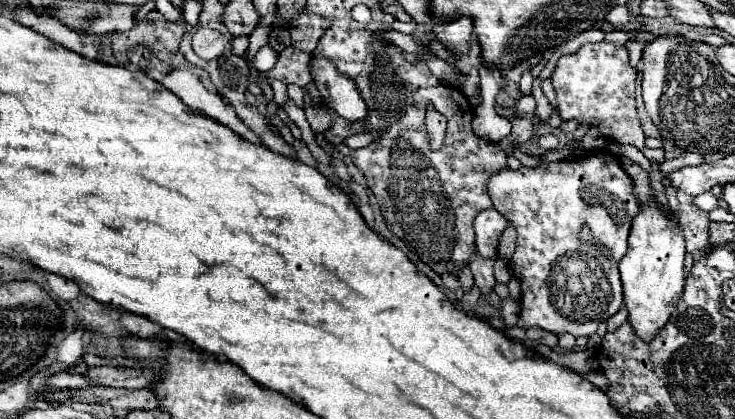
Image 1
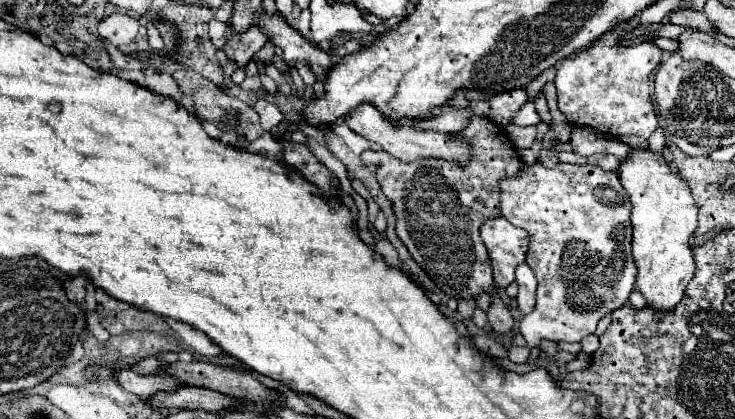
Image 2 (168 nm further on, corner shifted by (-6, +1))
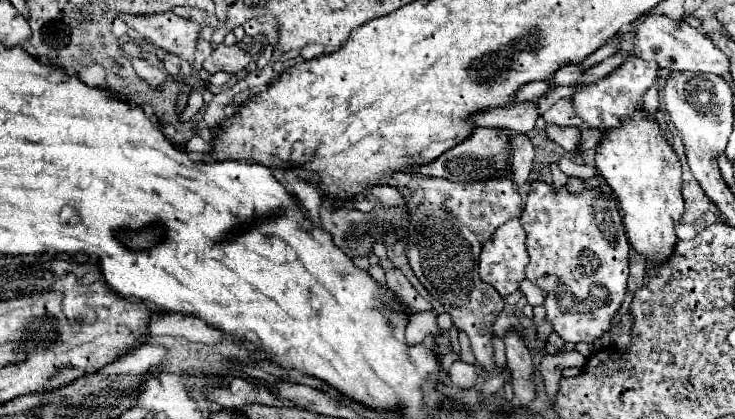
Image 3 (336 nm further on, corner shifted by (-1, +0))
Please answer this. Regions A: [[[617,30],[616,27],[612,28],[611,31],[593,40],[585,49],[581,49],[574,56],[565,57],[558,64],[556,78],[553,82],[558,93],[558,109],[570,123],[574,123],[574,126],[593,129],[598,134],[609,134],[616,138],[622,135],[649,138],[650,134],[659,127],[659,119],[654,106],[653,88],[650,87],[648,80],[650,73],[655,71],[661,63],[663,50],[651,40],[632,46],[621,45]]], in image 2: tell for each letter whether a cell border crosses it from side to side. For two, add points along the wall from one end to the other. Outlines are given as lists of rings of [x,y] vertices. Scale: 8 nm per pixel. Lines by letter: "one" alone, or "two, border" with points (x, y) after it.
A: one

